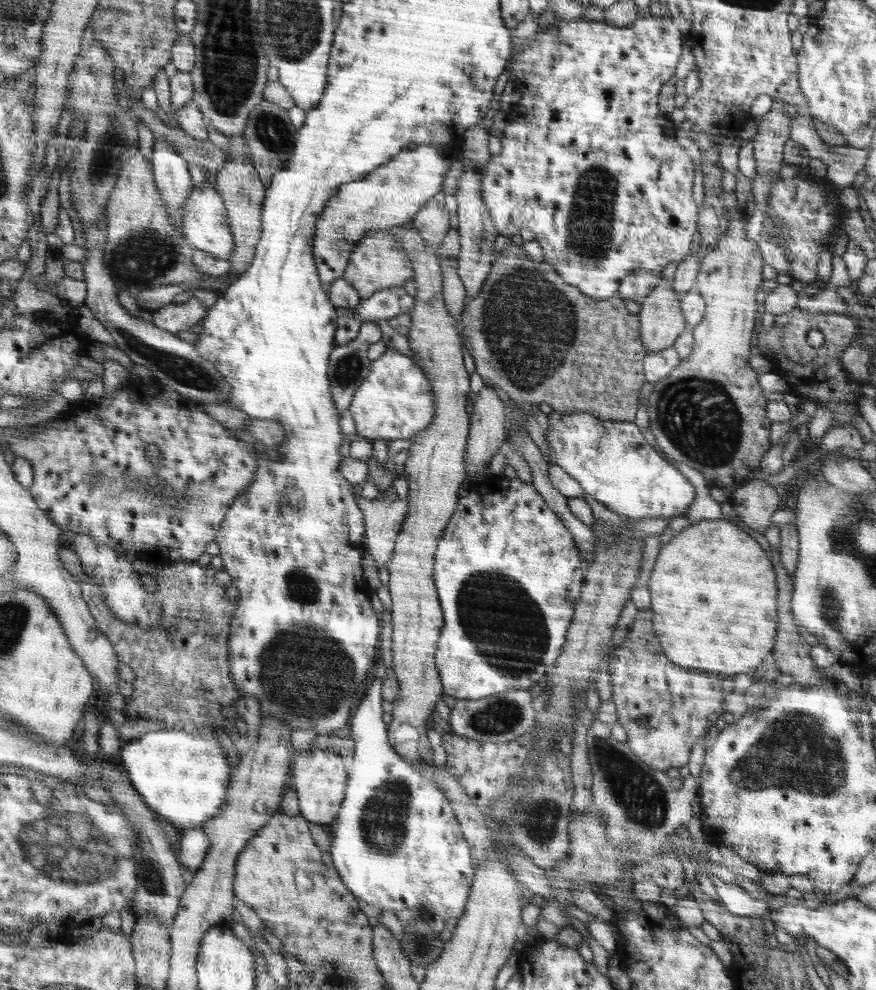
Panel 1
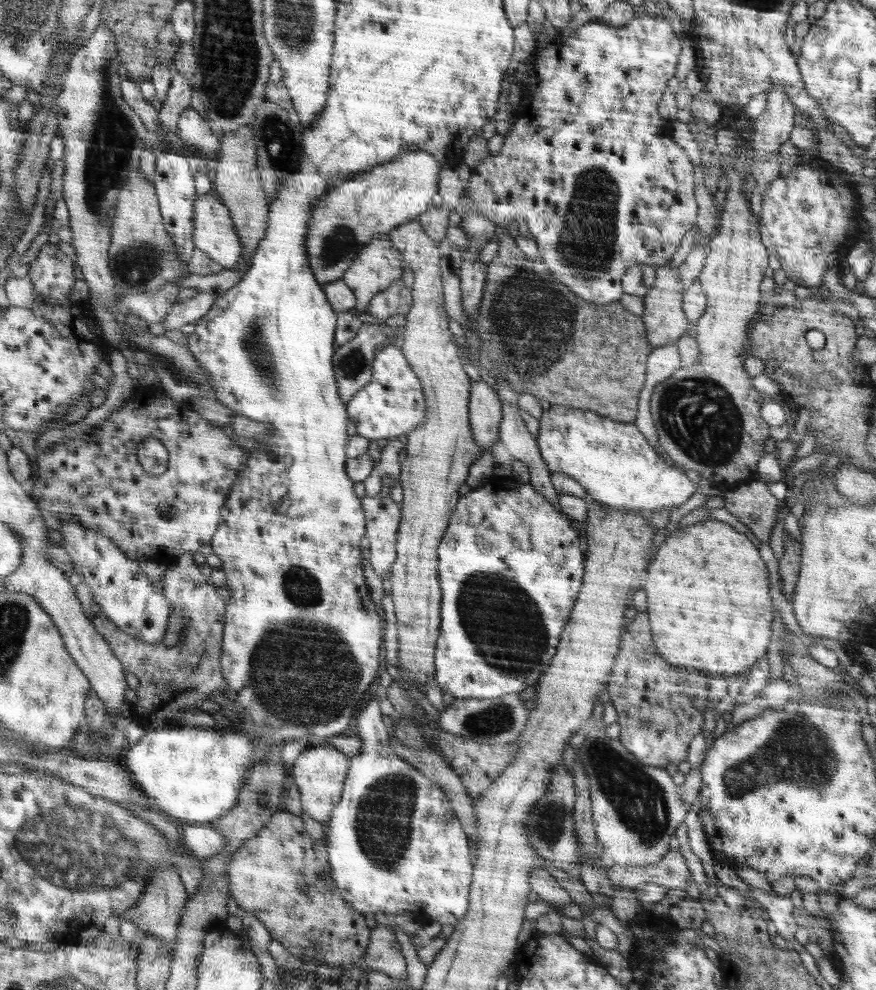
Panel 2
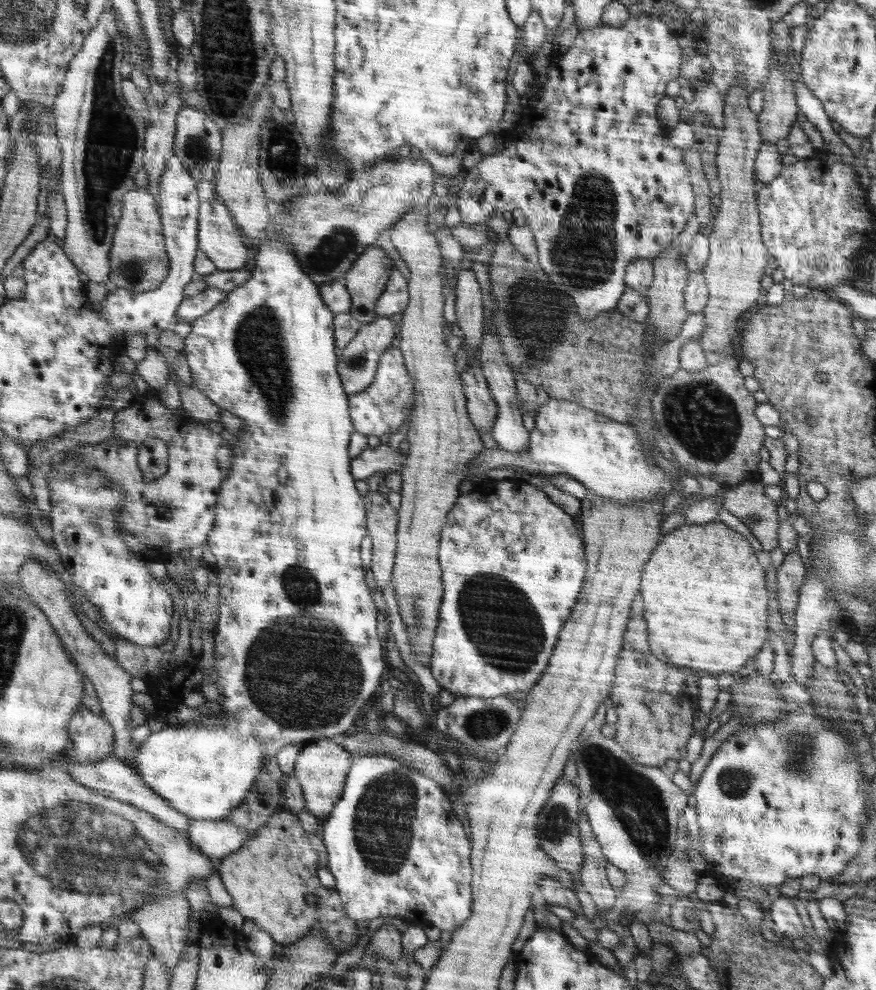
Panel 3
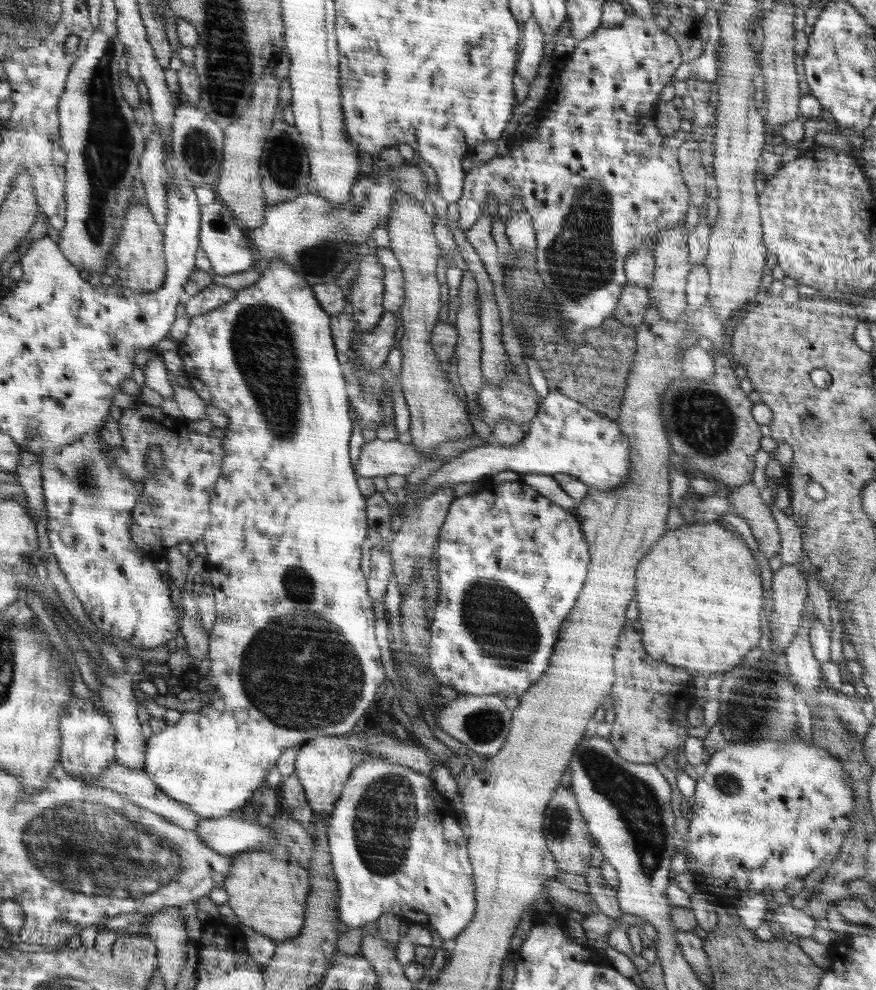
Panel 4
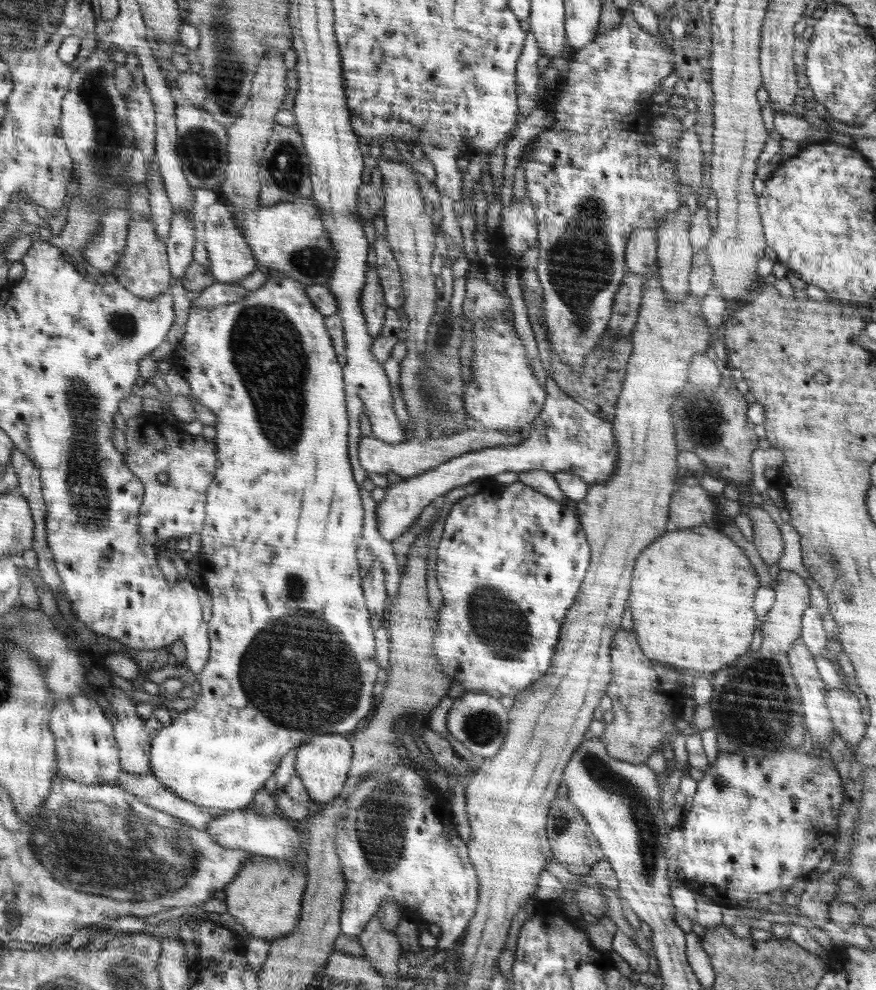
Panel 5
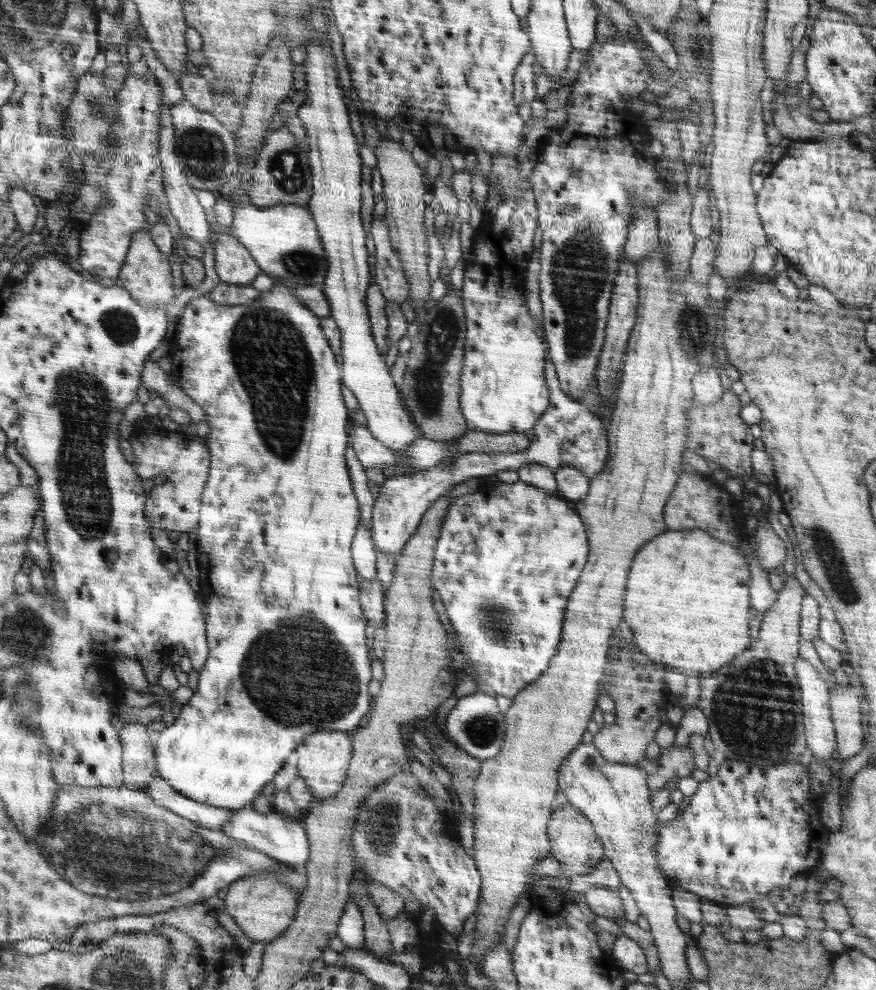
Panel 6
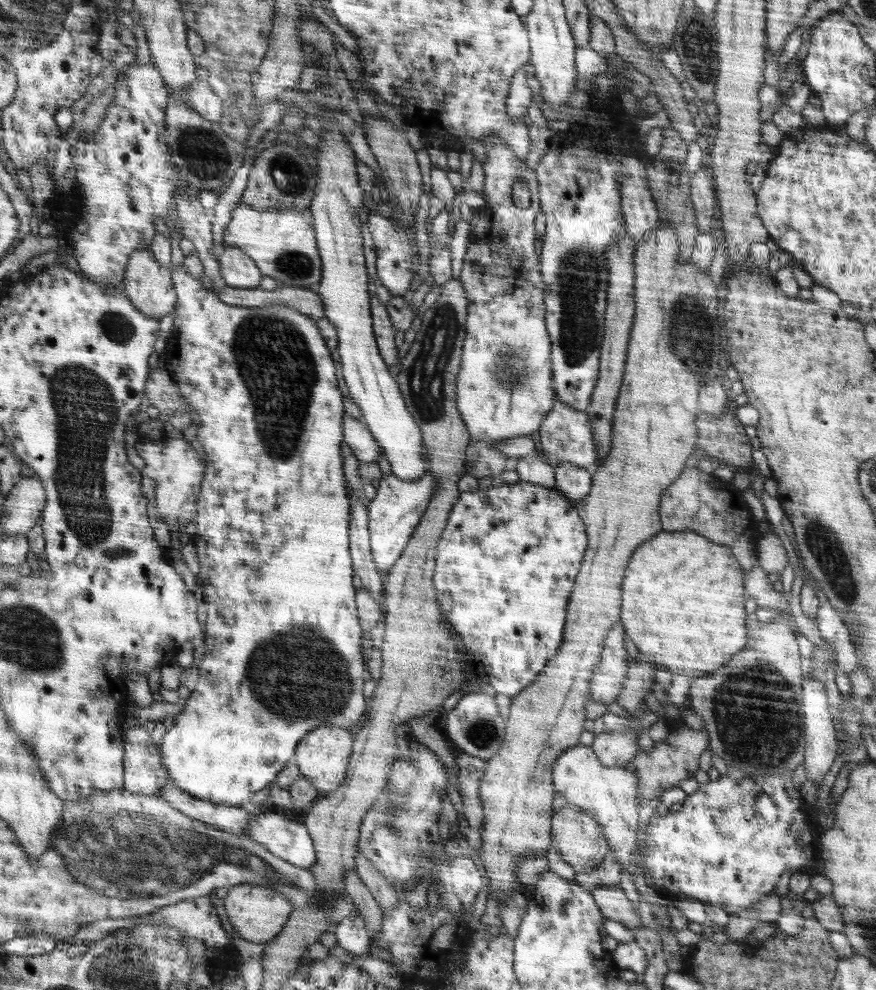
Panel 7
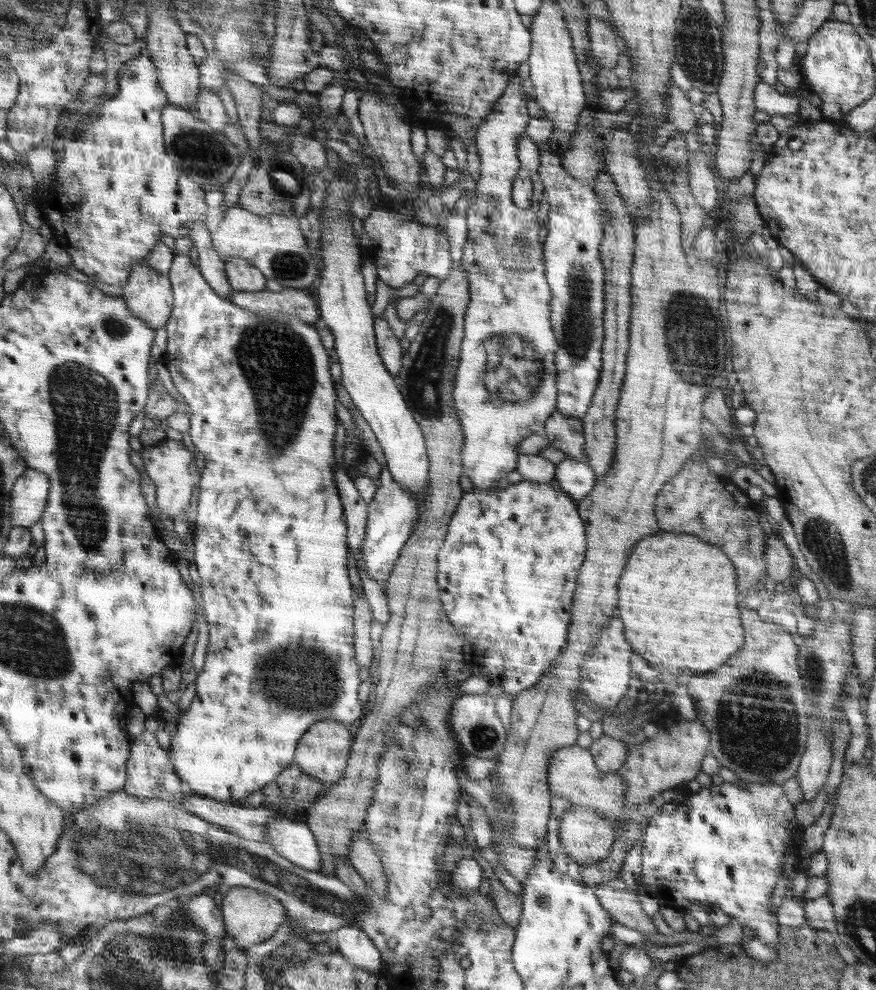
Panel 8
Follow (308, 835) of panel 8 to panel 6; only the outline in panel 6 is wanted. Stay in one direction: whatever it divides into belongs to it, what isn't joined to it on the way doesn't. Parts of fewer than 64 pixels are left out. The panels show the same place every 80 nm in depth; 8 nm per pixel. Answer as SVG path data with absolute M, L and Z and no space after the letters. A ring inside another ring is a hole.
M251 807L235 809L231 821L221 826L224 834L236 842L243 842L276 860L303 868L309 856L309 842L304 823L288 820L280 812L261 813Z

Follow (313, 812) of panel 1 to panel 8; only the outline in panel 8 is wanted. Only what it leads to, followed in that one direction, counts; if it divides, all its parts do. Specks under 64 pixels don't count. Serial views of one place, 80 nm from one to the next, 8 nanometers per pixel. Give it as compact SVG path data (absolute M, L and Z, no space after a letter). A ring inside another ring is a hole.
M321 720L303 734L295 752L294 761L301 768L303 774L318 779L327 790L342 780L344 768L347 768L347 761L349 760L350 744L352 744L352 736L344 728L344 724L335 720Z

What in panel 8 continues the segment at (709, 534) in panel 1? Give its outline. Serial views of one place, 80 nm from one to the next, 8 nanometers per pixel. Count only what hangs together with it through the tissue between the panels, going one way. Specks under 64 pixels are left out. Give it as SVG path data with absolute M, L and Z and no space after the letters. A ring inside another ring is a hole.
M662 531L652 538L644 538L644 542L636 546L636 554L632 554L628 570L624 570L624 582L620 582L620 618L624 618L624 630L628 630L632 648L663 676L680 676L686 674L687 669L690 673L687 675L701 676L701 672L720 668L744 644L735 566L720 547L706 544L690 534Z

